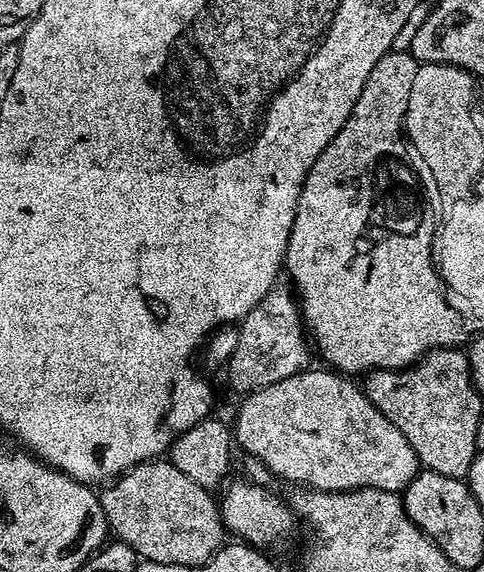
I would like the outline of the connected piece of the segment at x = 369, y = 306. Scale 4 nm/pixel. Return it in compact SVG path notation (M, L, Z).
M391 50L387 54L383 54L383 58L379 58L379 62L375 62L371 74L367 74L367 82L363 82L363 90L359 94L347 122L343 122L339 134L335 134L335 138L327 146L327 150L323 150L323 154L319 154L319 158L305 175L305 181L299 194L295 222L291 226L283 268L287 276L289 272L290 278L293 279L292 287L295 289L296 295L300 297L301 315L306 329L311 333L316 355L318 352L329 363L326 365L330 369L341 374L353 374L349 372L368 374L379 368L405 370L416 364L422 356L432 353L438 348L452 348L460 345L462 343L460 340L465 336L466 325L463 323L462 317L450 306L445 285L442 284L433 265L434 205L428 195L424 196L421 193L421 184L417 181L416 174L397 157L404 148L407 148L406 141L403 139L403 129L407 102L411 98L411 86L415 82L418 67L418 60L410 51L395 52Z

